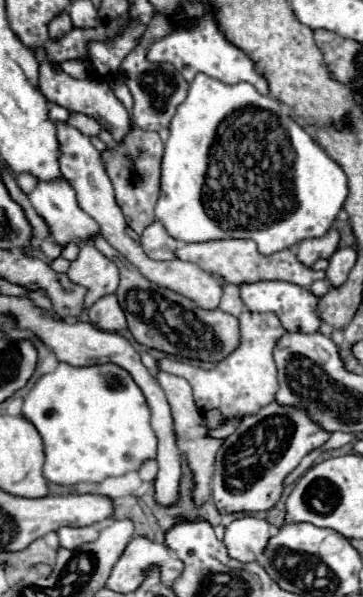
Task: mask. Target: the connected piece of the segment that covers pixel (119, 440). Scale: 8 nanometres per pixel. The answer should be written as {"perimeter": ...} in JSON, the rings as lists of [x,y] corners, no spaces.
{"perimeter":[[[59,363],[59,367],[53,373],[43,375],[25,397],[21,415],[27,417],[41,433],[45,443],[43,475],[47,481],[57,485],[75,485],[79,481],[101,483],[107,477],[137,471],[147,459],[153,459],[157,451],[157,437],[149,423],[151,413],[145,405],[145,397],[135,385],[133,377],[113,363],[93,367],[73,367]]]}

